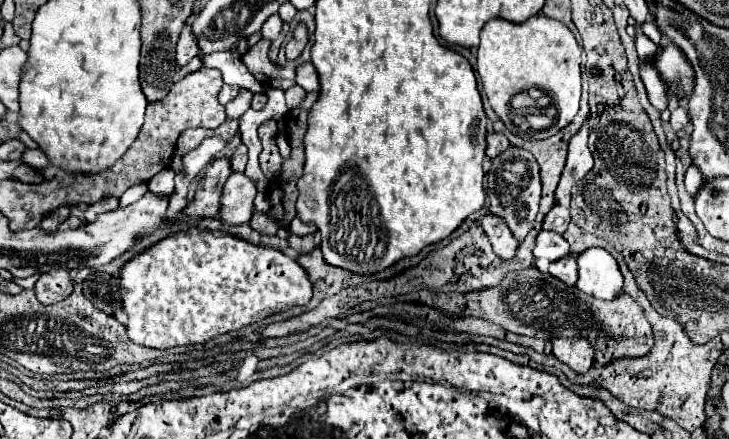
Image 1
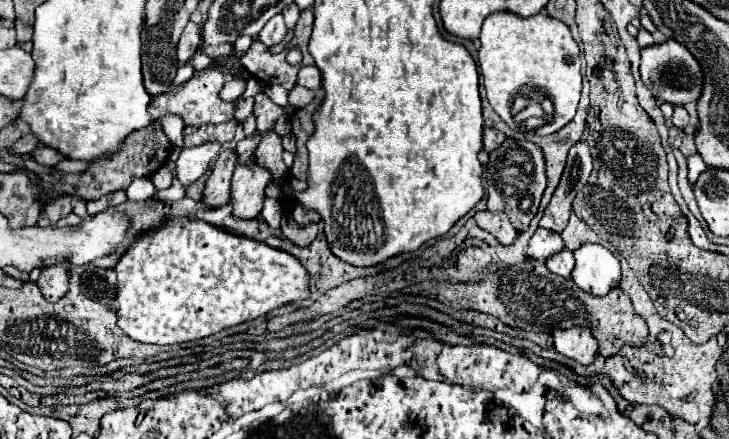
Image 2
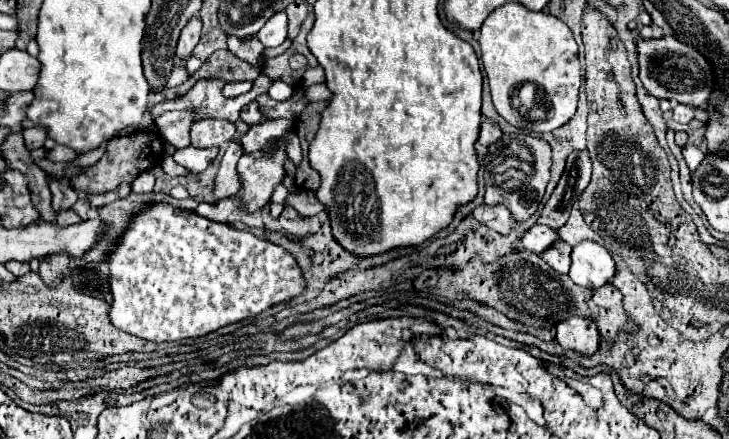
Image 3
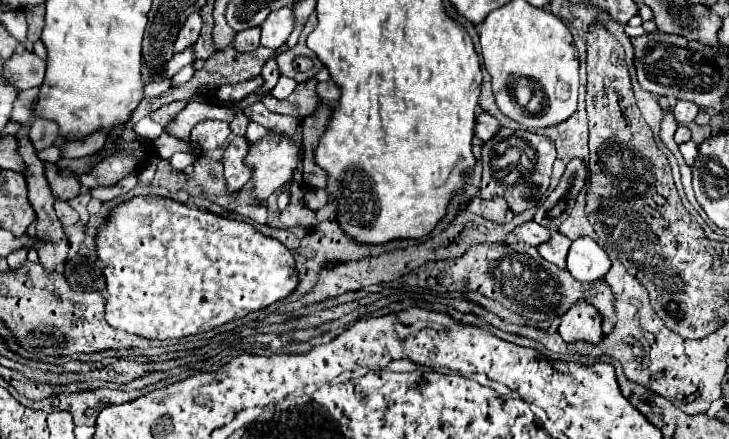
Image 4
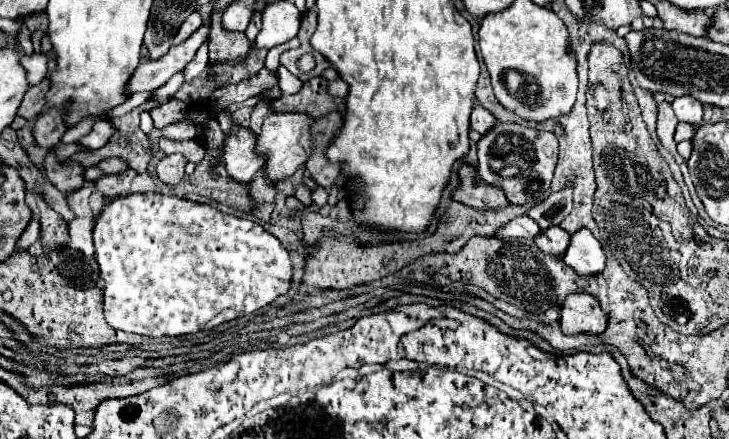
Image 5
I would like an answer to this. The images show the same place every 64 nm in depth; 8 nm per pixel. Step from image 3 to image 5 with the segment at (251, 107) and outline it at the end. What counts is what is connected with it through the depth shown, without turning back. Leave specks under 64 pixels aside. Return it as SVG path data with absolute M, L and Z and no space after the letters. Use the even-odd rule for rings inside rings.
M274 112L274 116L268 116L264 120L256 146L260 148L260 152L264 152L264 156L268 156L268 164L264 164L264 176L268 182L272 182L272 184L282 182L282 180L290 178L300 166L304 166L304 162L310 156L310 148L312 148L310 126L312 126L312 118L306 114L298 114L298 112L294 112L294 114L292 112L286 112L286 114Z

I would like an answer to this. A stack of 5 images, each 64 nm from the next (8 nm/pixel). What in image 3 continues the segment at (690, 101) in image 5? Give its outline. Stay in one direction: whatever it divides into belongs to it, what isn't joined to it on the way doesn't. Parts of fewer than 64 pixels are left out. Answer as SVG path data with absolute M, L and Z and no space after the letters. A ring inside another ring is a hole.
M678 104L674 108L674 120L680 122L680 124L688 124L692 120L692 114L694 114L694 108L692 106L684 106L684 104Z

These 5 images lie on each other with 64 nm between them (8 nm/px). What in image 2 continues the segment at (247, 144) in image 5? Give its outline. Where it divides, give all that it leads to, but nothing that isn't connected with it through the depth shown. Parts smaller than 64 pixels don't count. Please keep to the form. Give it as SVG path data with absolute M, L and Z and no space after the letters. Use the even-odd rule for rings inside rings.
M224 150L218 156L218 160L214 162L214 168L204 182L202 204L206 208L220 208L220 206L228 204L228 200L230 200L230 178L234 172L234 162L236 162L236 154L232 150Z

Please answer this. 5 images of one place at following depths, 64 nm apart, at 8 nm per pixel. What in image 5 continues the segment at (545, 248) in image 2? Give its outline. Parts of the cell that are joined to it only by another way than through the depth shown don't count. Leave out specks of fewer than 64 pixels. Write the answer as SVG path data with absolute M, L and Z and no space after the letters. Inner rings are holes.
M520 216L520 218L510 220L510 222L498 232L498 236L504 238L504 240L510 240L510 238L530 238L530 240L534 240L534 238L538 236L538 232L540 232L540 226L538 226L532 218Z

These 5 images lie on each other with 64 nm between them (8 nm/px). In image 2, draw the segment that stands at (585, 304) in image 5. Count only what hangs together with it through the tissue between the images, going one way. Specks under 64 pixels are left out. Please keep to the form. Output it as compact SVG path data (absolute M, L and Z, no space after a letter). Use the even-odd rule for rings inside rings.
M570 328L570 330L558 330L554 334L554 348L566 358L576 360L582 366L588 366L594 362L598 344L588 328Z

